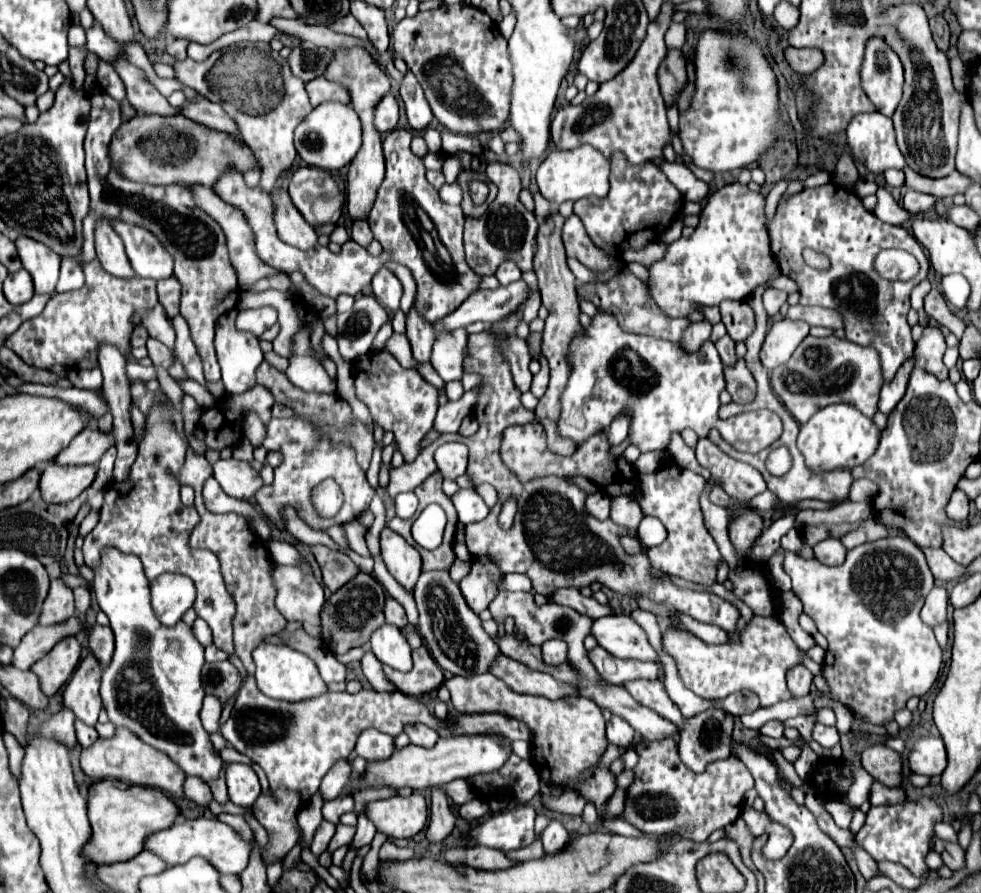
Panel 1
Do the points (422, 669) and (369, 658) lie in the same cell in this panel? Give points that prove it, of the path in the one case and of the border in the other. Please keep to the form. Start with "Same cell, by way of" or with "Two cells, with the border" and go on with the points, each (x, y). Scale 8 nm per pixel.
Two cells, with the border (384, 665), (383, 670), (387, 675), (388, 681), (390, 681), (390, 683), (393, 683), (398, 688), (398, 691)

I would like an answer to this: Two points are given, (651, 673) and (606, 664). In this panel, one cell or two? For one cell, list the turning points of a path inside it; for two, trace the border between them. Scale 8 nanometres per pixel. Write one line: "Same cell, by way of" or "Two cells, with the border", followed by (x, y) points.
Same cell, by way of (611, 677)

